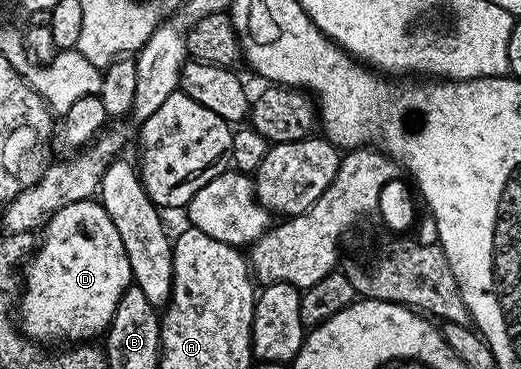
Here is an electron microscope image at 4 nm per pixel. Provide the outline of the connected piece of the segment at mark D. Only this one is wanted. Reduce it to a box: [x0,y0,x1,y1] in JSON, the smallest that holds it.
[18,200,133,344]

